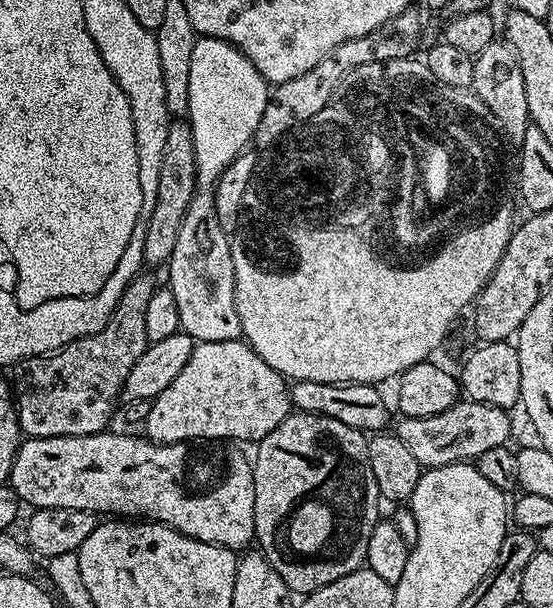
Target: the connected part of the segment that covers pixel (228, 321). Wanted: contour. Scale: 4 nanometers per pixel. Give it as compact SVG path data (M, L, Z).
M199 36L196 44L193 46L192 62L189 69L189 102L186 112L186 119L191 125L191 137L193 138L193 150L195 151L195 192L191 195L189 206L183 215L181 222L181 234L177 234L177 246L173 246L173 254L169 263L166 265L167 271L166 283L169 285L173 294L173 299L177 302L177 312L180 315L179 326L182 331L192 337L195 342L204 340L205 342L225 342L226 340L237 340L241 336L241 322L237 318L237 306L235 305L235 275L233 268L236 266L231 254L231 242L229 233L221 226L221 222L217 218L217 210L215 209L215 184L221 178L221 174L229 166L229 162L240 159L247 148L255 139L255 131L261 122L261 118L265 114L265 106L269 102L269 85L267 80L257 70L257 66L253 66L253 62L249 62L249 58L243 53L242 48L234 48L229 42L218 40L212 36Z

